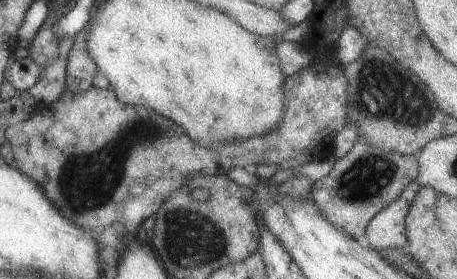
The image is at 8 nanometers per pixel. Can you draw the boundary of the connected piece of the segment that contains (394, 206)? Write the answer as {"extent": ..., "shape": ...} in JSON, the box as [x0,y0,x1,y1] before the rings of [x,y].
{"extent":[365,183,420,252],"shape":[[[417,183],[408,184],[406,189],[395,201],[373,217],[365,234],[368,245],[377,252],[387,249],[406,249],[407,239],[404,225],[404,218],[409,210],[410,203],[416,192],[420,189]]]}

